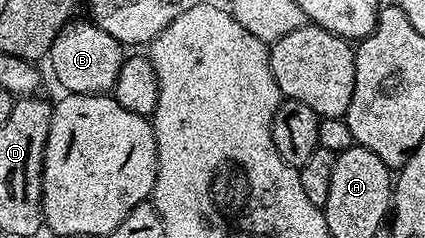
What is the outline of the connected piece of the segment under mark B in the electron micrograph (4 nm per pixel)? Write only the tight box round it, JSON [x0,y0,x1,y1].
[48,20,124,95]

